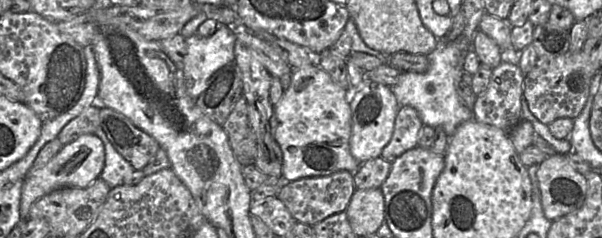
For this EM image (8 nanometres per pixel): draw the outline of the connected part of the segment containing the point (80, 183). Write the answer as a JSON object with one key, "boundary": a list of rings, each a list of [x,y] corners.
{"boundary":[[[84,134],[64,145],[50,161],[39,169],[29,169],[21,190],[20,218],[28,219],[29,210],[39,198],[59,188],[85,188],[101,174],[104,167],[104,145],[94,134]]]}

